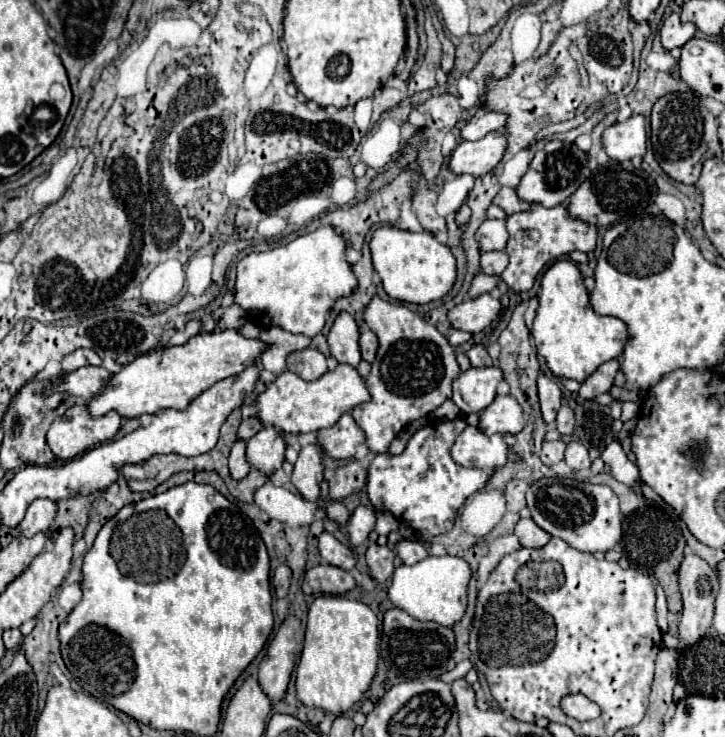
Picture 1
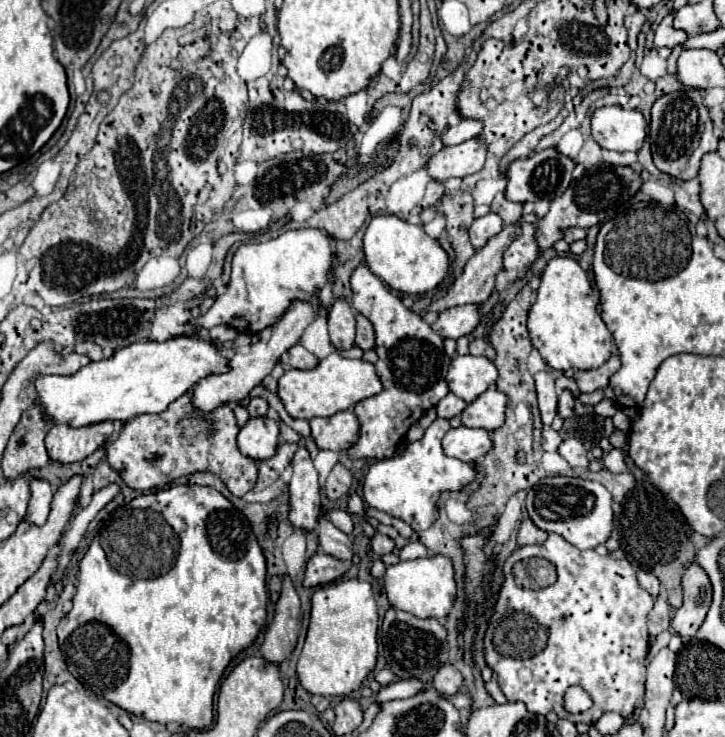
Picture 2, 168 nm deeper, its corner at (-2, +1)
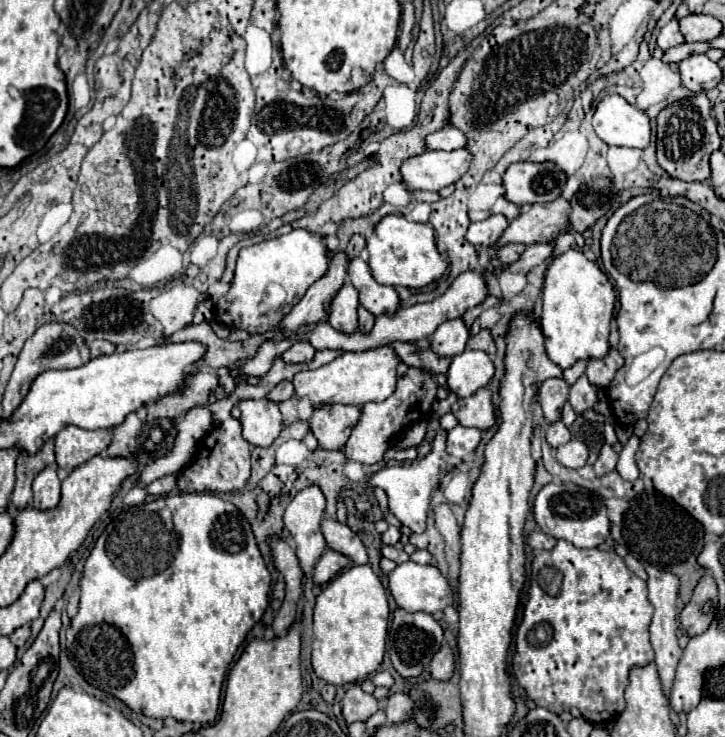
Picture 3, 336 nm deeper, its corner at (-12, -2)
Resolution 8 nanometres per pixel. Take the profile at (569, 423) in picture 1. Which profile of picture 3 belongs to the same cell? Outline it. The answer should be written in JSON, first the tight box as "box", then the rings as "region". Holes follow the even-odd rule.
{"box":[570,374,596,414],"region":[[[582,374],[572,386],[570,386],[570,404],[576,414],[582,414],[584,410],[592,408],[596,404],[596,388],[588,382],[586,374]]]}

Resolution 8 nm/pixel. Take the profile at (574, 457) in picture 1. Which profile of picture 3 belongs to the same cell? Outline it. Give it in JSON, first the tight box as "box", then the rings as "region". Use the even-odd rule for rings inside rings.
{"box":[556,440,588,468],"region":[[[570,440],[556,448],[556,460],[566,468],[582,468],[588,460],[588,448],[580,440]]]}

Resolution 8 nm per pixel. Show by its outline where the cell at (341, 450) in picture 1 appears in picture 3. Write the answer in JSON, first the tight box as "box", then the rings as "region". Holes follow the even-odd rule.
{"box":[310,404,360,450],"region":[[[322,404],[312,412],[310,428],[324,450],[342,448],[360,418],[360,408],[350,404]]]}

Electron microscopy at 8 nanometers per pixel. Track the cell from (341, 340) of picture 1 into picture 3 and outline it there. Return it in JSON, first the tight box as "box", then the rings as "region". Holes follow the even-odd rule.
{"box":[328,284,358,332],"region":[[[344,284],[332,298],[328,308],[328,322],[336,330],[352,332],[358,328],[358,290],[352,284]]]}

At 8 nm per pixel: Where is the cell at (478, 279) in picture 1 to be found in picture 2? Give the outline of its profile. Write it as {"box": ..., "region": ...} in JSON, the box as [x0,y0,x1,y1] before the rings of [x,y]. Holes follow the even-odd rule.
{"box":[430,225,518,311],"region":[[[506,225],[494,239],[490,239],[490,243],[486,243],[486,247],[478,249],[476,255],[466,263],[464,267],[464,273],[454,281],[454,285],[448,289],[448,295],[434,301],[430,305],[430,311],[444,311],[444,309],[450,309],[450,307],[456,307],[456,305],[468,305],[468,303],[476,303],[476,305],[482,305],[494,291],[494,285],[496,285],[496,275],[504,269],[502,267],[502,253],[508,249],[508,245],[514,241],[514,235],[518,235],[518,227],[514,225]]]}

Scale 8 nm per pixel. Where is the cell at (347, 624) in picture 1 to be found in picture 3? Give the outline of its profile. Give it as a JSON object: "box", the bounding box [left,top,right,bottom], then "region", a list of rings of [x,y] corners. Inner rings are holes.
{"box":[312,564,388,686],"region":[[[368,564],[352,566],[332,578],[314,606],[312,666],[316,676],[334,686],[364,682],[382,664],[388,616],[386,590]]]}

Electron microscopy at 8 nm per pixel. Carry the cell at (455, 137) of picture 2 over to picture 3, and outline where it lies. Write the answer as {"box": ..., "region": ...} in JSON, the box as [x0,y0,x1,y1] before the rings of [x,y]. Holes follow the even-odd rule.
{"box":[426,124,466,150],"region":[[[450,124],[426,136],[428,150],[456,150],[456,148],[464,148],[464,142],[466,142],[464,134],[460,134],[460,130],[456,130]]]}

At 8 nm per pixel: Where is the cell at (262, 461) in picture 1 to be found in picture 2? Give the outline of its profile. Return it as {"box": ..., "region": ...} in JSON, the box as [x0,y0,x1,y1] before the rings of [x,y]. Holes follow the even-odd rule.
{"box":[238,417,280,461],"region":[[[268,417],[248,419],[238,433],[238,447],[246,457],[264,461],[276,455],[280,443],[280,425]]]}

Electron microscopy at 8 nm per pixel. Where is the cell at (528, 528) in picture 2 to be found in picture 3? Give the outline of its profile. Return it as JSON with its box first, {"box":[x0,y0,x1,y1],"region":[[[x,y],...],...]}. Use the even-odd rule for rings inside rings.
{"box":[528,530,556,550],"region":[[[534,530],[530,536],[528,536],[528,546],[532,546],[534,550],[552,550],[556,546],[556,540],[540,530]]]}

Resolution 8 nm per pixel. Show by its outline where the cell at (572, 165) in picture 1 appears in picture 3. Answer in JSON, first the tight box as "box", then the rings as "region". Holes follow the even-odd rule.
{"box":[502,162,564,206],"region":[[[516,162],[510,164],[502,176],[506,188],[504,198],[516,206],[534,204],[534,202],[552,202],[562,194],[564,172],[552,164],[534,164],[534,162]]]}

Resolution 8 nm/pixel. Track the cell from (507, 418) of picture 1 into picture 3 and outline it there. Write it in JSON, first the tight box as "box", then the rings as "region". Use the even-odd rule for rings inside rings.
{"box":[450,388,496,430],"region":[[[480,388],[476,394],[468,398],[458,398],[452,404],[450,412],[456,416],[456,420],[460,420],[462,426],[468,426],[468,428],[488,430],[496,424],[494,404],[488,388]]]}

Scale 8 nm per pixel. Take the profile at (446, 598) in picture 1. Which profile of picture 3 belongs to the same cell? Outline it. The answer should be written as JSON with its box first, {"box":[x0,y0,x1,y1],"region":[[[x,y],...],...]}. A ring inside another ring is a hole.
{"box":[388,564,452,612],"region":[[[398,564],[388,576],[388,590],[394,602],[406,612],[442,612],[452,604],[450,584],[432,564]]]}

